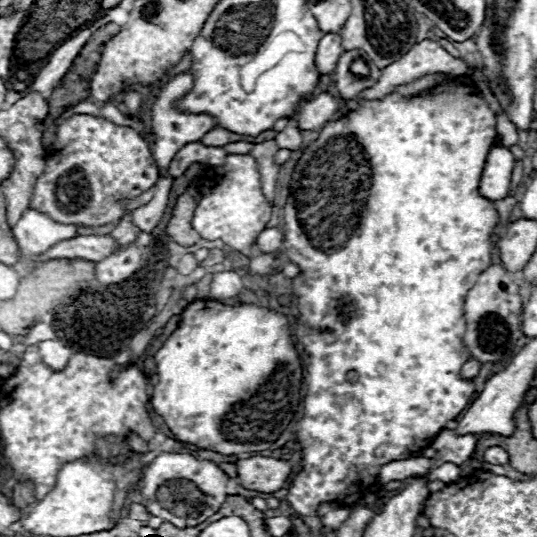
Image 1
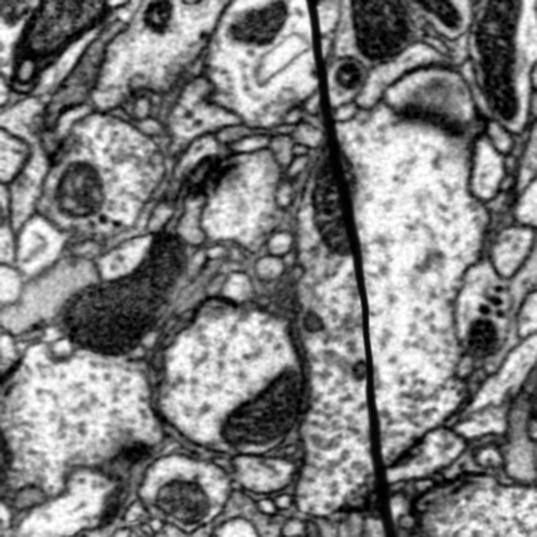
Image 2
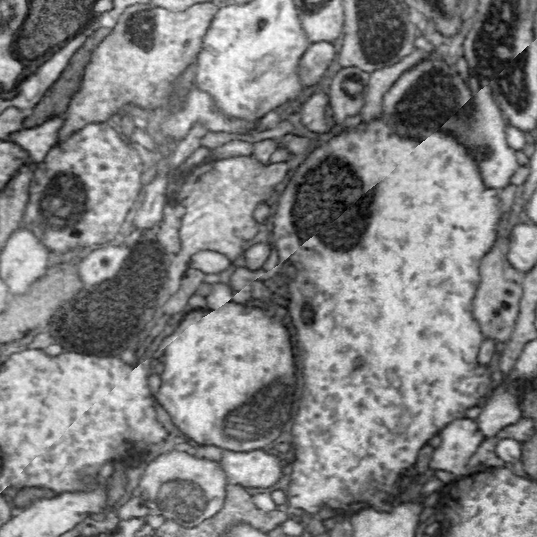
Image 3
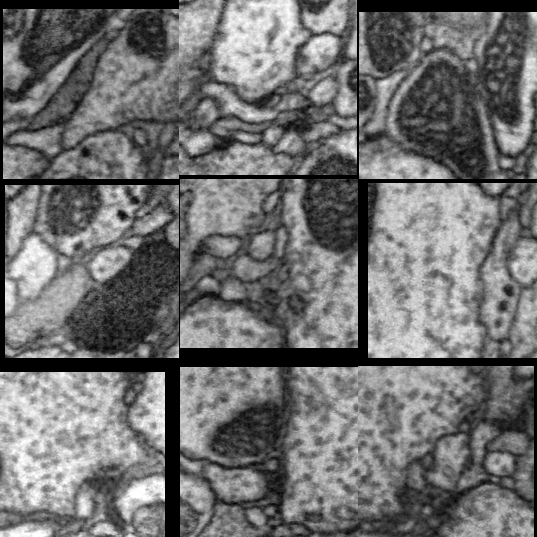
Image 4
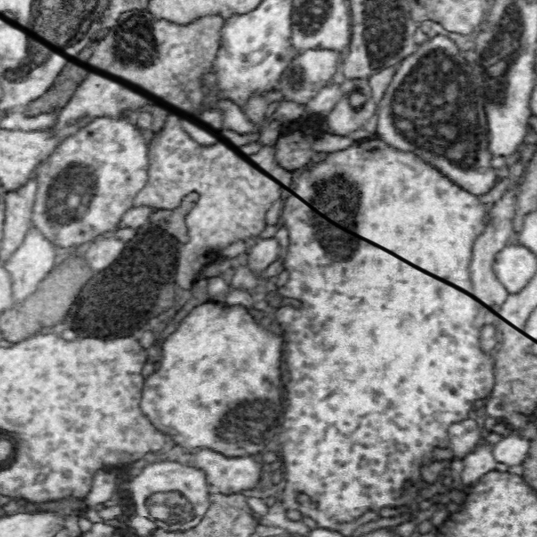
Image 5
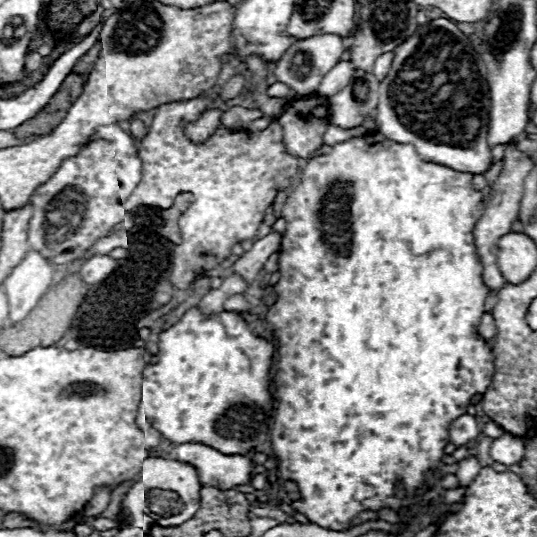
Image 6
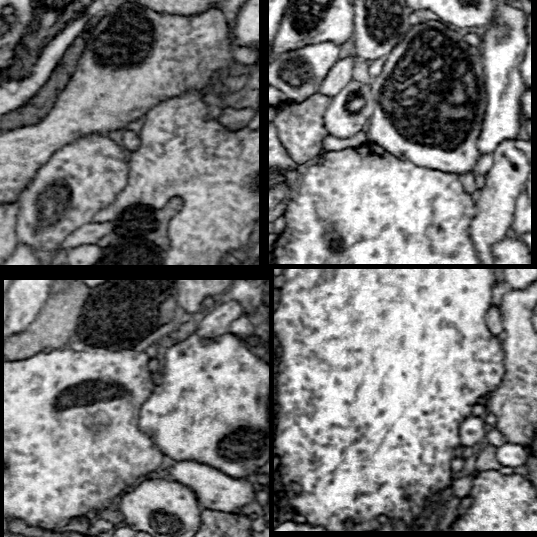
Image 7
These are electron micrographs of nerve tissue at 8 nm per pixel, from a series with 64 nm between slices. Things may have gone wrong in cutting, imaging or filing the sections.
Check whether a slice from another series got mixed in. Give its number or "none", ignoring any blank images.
none

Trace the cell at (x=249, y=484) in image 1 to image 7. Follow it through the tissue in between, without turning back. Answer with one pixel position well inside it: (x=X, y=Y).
(x=217, y=492)

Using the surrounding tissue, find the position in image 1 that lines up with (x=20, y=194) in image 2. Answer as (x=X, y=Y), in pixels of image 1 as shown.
(x=14, y=195)

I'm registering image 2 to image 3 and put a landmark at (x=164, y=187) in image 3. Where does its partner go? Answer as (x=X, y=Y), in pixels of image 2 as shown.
(x=181, y=179)

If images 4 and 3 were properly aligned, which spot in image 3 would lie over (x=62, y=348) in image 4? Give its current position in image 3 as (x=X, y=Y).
(x=50, y=349)

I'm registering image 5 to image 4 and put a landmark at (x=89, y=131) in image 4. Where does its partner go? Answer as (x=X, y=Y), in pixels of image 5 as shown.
(x=91, y=113)

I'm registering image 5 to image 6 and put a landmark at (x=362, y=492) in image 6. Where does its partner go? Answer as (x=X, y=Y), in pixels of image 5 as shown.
(x=366, y=495)

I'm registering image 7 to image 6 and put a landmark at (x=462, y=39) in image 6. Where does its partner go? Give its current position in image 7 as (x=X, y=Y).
(x=457, y=43)

